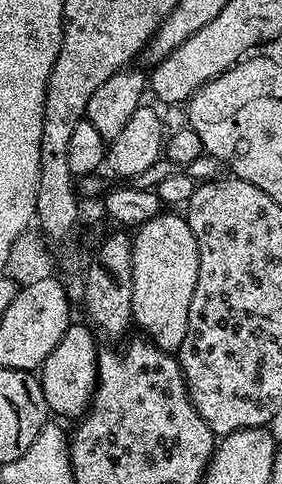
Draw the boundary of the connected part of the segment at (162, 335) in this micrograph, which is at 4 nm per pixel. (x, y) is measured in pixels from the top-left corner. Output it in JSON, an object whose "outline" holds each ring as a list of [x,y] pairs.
{"outline":[[[165,211],[160,215],[152,217],[147,224],[140,226],[132,234],[133,239],[133,319],[136,328],[141,328],[146,338],[166,351],[176,351],[180,349],[183,339],[187,335],[187,315],[191,311],[191,295],[195,295],[195,279],[199,275],[199,251],[197,250],[197,240],[191,231],[188,220],[184,216],[176,217],[176,212]]]}

